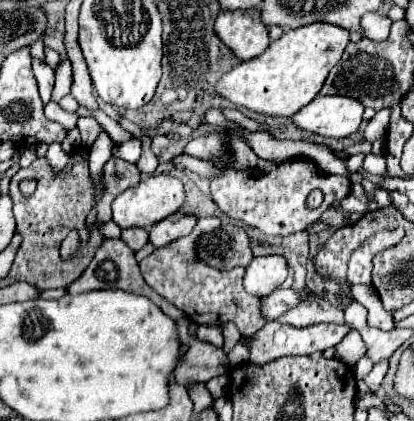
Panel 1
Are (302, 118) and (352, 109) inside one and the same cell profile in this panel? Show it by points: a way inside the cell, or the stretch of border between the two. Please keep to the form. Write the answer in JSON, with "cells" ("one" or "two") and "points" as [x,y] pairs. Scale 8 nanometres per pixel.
{"cells":"one","points":[[323,118]]}

